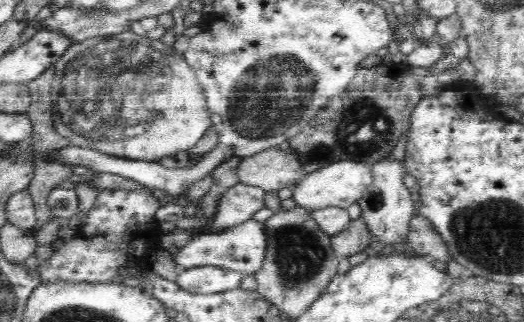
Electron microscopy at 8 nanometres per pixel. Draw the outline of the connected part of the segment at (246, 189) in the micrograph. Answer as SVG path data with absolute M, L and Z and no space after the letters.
M245 182L231 186L221 198L212 230L230 227L235 223L251 219L257 210L264 207L267 193L261 186Z

